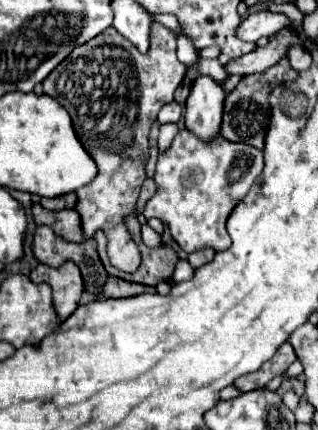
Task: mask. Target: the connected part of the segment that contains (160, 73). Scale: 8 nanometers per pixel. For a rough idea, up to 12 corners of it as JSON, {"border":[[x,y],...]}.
{"border":[[154,22],[148,54],[110,26],[42,82],[98,176],[76,190],[82,232],[136,272],[124,226],[150,126],[184,64]]}

